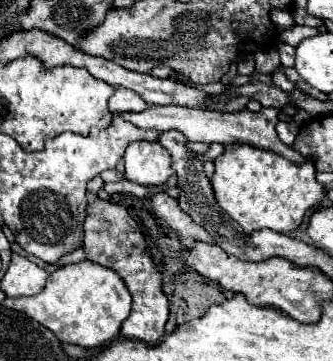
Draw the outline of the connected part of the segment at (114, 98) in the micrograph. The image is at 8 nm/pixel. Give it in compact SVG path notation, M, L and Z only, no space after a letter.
M117 87L115 93L109 99L109 111L111 113L125 113L125 111L143 111L147 103L133 91L125 87Z

